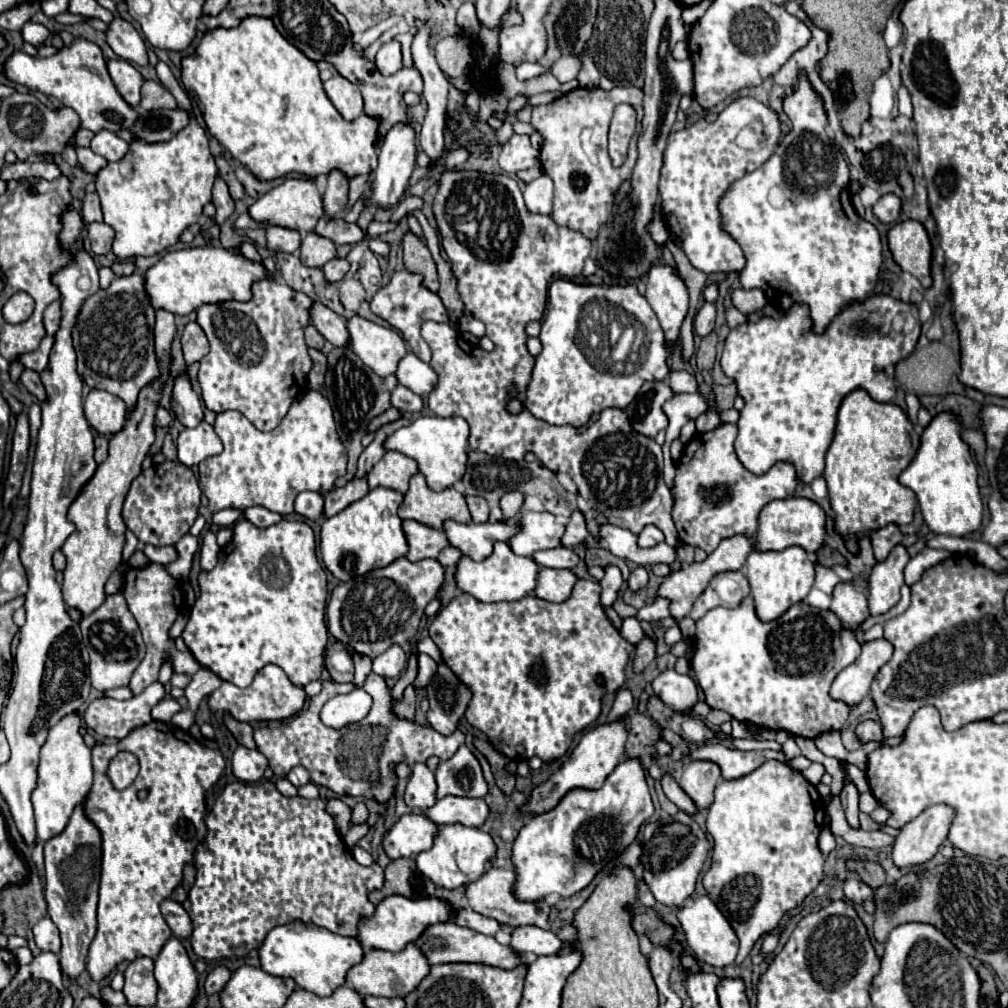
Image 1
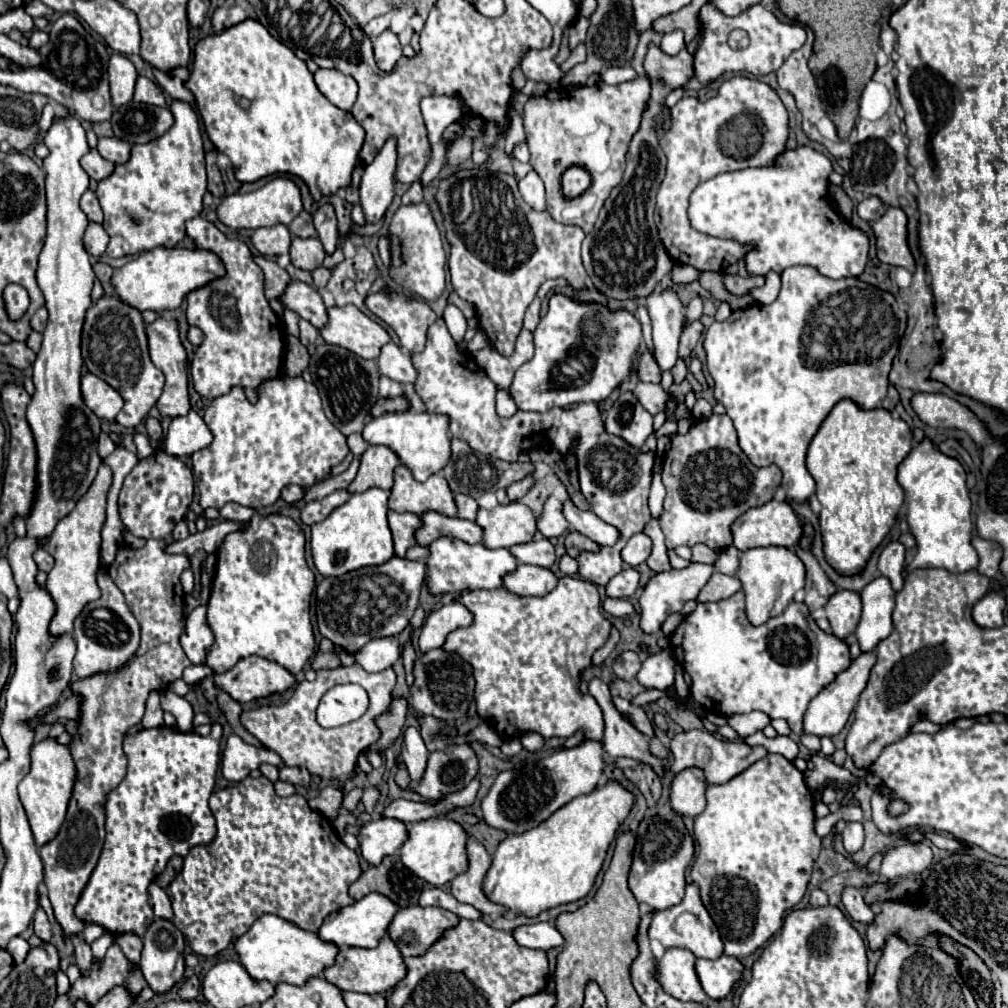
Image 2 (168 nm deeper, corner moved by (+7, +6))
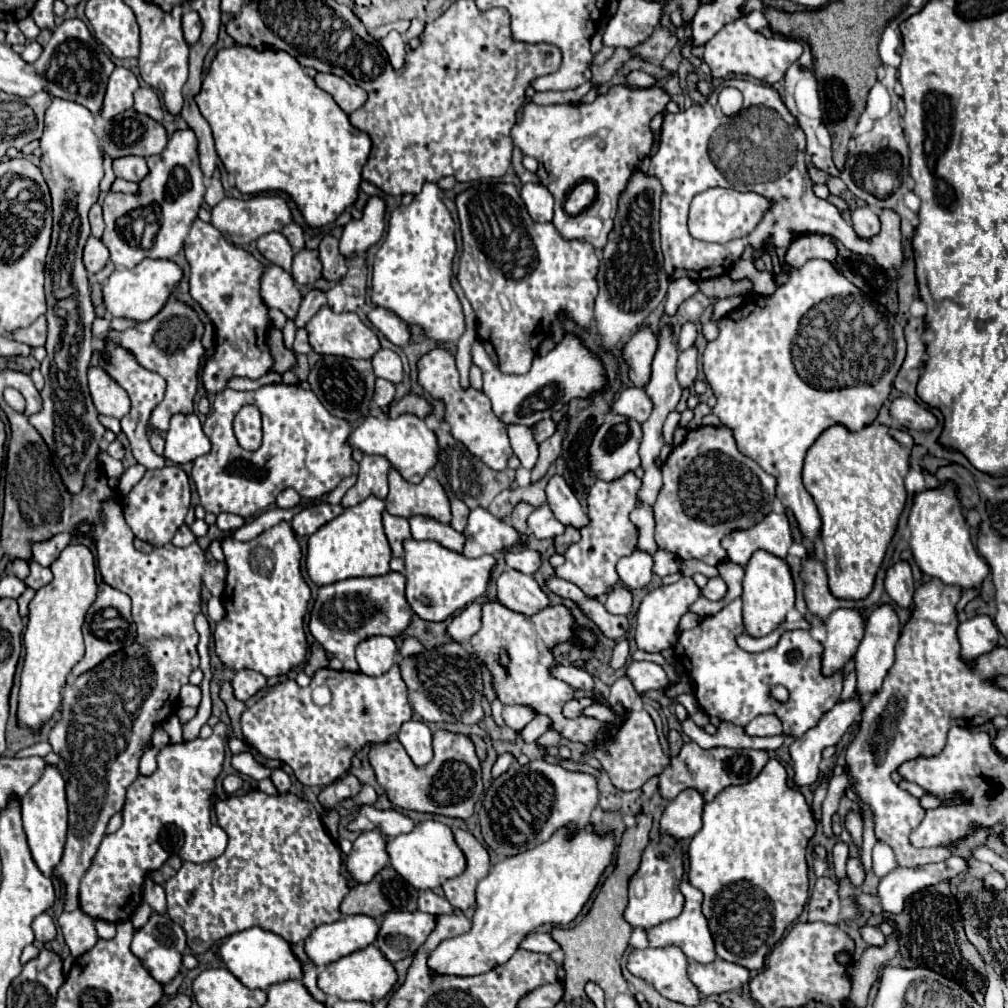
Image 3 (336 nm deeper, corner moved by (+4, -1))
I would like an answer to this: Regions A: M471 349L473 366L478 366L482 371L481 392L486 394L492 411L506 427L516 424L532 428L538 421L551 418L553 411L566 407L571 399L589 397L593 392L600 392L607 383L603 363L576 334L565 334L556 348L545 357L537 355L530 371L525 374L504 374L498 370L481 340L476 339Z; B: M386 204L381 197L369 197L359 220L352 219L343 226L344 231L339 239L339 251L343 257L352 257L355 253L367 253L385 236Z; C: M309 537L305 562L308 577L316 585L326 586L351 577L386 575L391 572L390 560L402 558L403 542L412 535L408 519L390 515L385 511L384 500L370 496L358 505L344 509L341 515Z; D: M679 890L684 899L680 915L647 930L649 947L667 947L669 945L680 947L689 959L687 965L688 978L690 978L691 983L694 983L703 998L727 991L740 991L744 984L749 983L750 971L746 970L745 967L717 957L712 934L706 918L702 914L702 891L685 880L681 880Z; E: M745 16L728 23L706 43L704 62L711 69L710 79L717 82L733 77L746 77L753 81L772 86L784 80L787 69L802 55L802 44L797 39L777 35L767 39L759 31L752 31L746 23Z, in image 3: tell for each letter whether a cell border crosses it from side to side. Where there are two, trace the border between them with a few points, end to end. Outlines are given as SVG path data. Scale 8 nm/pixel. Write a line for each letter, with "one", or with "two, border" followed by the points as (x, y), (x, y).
A: one
B: one
C: two, border (384, 509), (381, 512), (383, 533), (393, 556)
D: two, border (716, 955), (712, 960), (705, 963), (695, 960), (689, 961)
E: one

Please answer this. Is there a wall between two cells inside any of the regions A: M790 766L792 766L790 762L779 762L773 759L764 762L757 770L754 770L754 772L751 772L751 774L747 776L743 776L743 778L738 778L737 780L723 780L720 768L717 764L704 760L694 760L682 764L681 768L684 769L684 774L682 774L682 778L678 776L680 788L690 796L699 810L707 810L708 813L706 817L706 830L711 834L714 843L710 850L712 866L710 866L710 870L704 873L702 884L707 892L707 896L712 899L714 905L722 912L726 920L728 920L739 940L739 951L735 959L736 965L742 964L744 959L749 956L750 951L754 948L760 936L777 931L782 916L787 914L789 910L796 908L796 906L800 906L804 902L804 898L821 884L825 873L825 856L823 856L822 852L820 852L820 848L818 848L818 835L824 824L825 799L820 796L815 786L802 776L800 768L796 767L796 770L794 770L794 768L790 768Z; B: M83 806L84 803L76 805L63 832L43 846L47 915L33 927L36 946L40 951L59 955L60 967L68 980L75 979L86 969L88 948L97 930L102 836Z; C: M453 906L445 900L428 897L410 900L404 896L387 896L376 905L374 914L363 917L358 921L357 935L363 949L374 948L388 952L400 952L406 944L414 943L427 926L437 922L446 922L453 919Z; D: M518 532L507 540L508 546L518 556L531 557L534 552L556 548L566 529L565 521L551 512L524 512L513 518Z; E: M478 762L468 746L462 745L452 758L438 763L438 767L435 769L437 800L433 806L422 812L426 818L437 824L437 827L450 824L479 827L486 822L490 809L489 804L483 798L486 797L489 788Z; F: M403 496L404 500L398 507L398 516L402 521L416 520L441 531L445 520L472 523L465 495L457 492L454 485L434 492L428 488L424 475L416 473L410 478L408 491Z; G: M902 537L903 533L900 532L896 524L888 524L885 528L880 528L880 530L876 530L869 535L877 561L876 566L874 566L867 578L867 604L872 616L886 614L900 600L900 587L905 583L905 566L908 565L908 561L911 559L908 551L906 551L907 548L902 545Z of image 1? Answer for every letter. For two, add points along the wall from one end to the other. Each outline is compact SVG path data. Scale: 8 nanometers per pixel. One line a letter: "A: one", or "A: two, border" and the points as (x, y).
A: two, border (723, 780), (715, 786), (713, 802), (707, 809)
B: two, border (47, 915), (59, 931), (59, 954)
C: one
D: one
E: two, border (437, 799), (449, 794), (480, 797), (482, 799)
F: one
G: two, border (901, 545), (896, 545), (883, 560), (877, 562)

